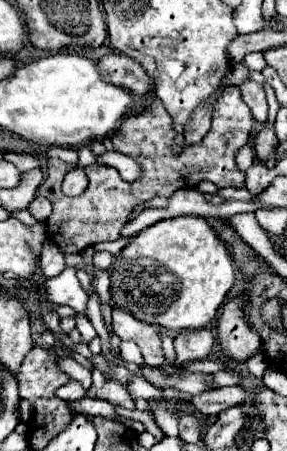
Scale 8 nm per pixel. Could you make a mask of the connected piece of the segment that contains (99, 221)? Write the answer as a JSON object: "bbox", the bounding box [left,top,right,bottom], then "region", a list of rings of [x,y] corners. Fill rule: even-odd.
{"bbox":[38,86,254,252],"region":[[[228,86],[214,102],[210,132],[204,136],[200,144],[187,146],[184,144],[184,138],[172,130],[172,118],[162,106],[162,102],[154,98],[152,106],[146,112],[126,118],[112,136],[114,148],[118,152],[132,156],[142,164],[140,180],[124,182],[116,168],[92,164],[86,168],[88,188],[84,190],[84,194],[78,198],[68,198],[60,186],[70,166],[66,166],[62,160],[56,158],[48,160],[48,178],[38,188],[38,194],[48,198],[54,206],[50,218],[46,220],[50,240],[62,252],[82,252],[84,248],[94,246],[98,242],[116,240],[120,236],[122,226],[128,222],[132,208],[148,202],[156,194],[170,198],[172,192],[176,192],[178,188],[194,188],[200,180],[210,180],[220,188],[224,186],[242,188],[244,172],[236,168],[234,158],[236,152],[250,142],[252,126],[254,126],[254,118],[250,108],[242,102],[240,90],[236,86]],[[174,146],[182,147],[180,154],[172,152]]]}

